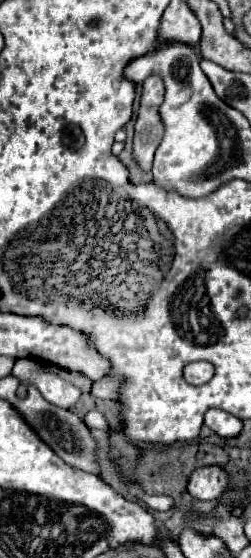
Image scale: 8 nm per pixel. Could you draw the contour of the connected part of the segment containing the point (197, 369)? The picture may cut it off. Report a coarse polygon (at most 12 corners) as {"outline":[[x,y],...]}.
{"outline":[[191,362],[185,368],[189,384],[205,384],[213,378],[209,362]]}

